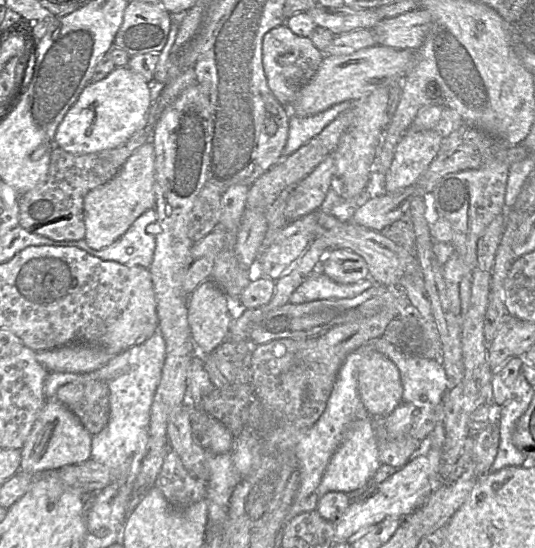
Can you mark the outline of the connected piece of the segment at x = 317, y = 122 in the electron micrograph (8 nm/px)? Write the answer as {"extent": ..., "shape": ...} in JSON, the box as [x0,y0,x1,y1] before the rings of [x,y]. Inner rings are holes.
{"extent":[282,102,352,158],"shape":[[[341,102],[314,116],[299,117],[291,115],[288,140],[282,158],[292,155],[320,134],[340,113],[348,110],[351,105],[352,102]]]}

